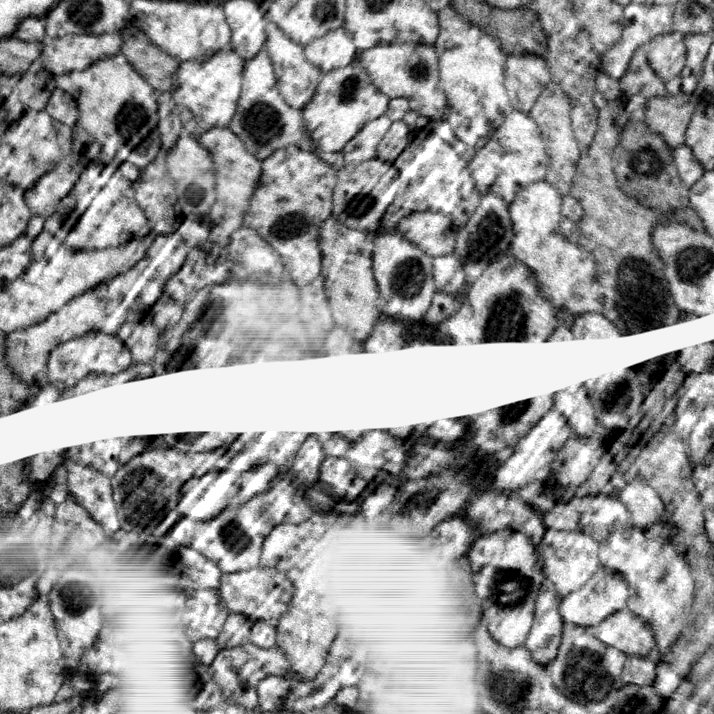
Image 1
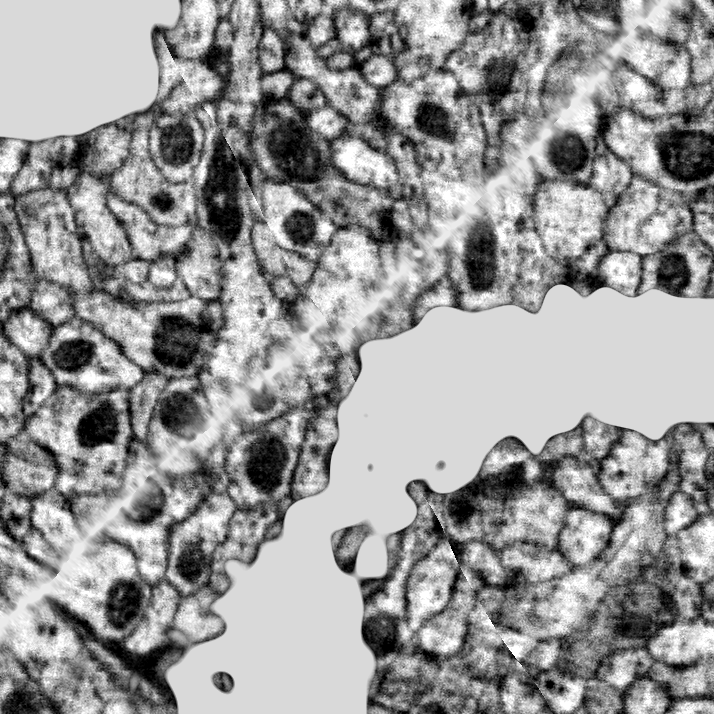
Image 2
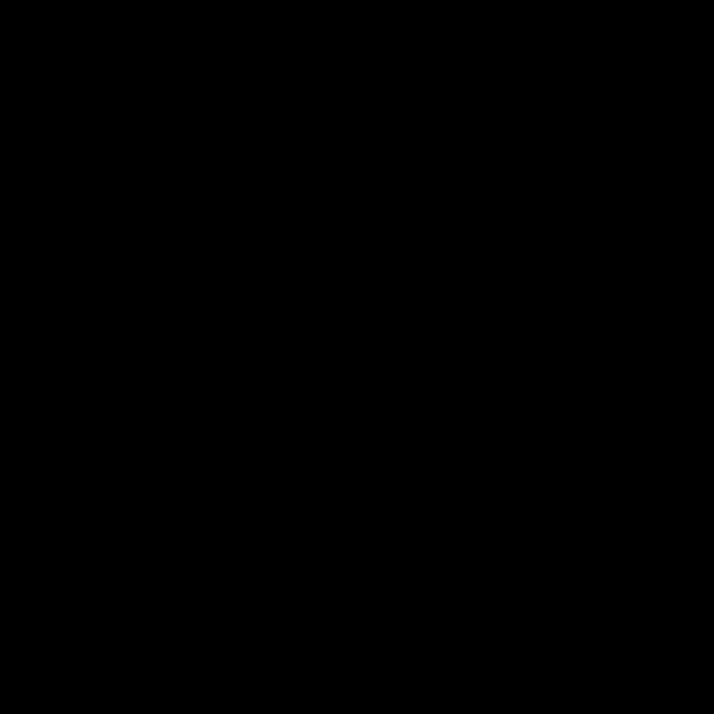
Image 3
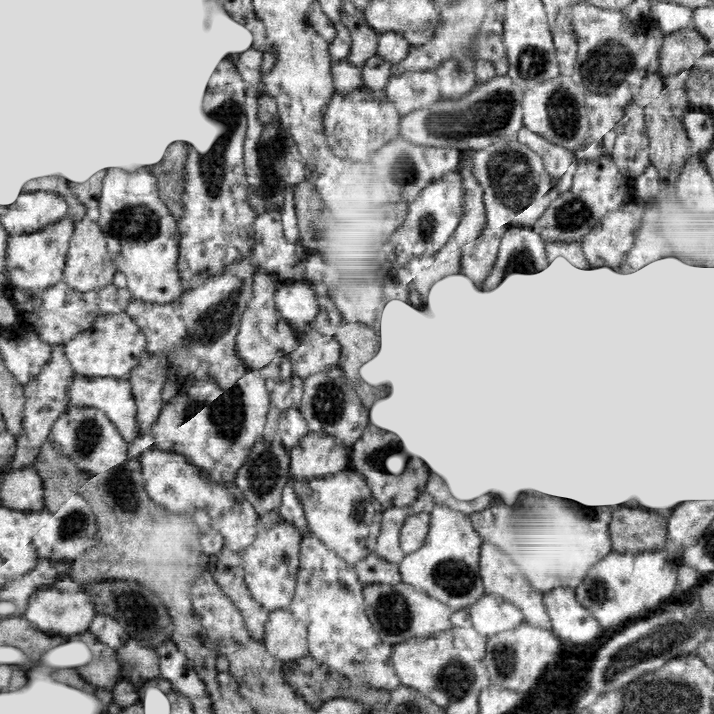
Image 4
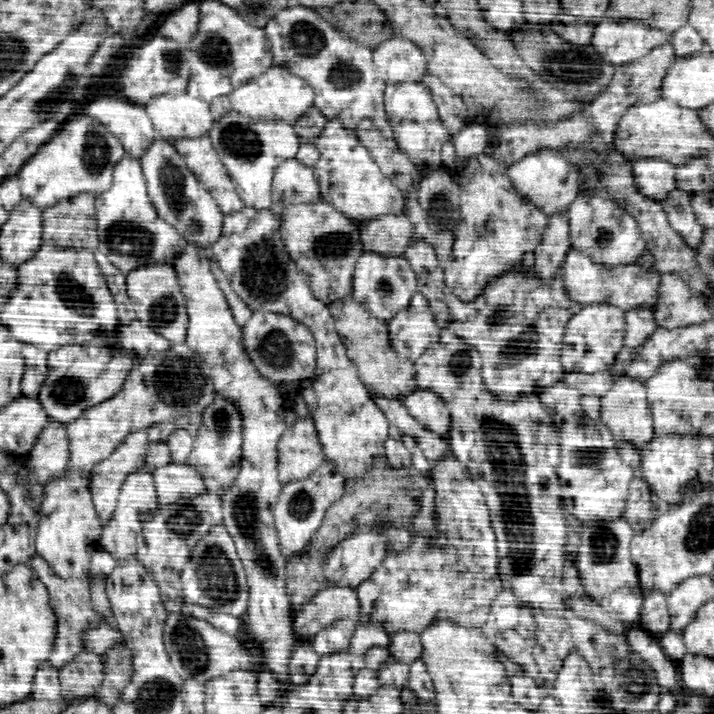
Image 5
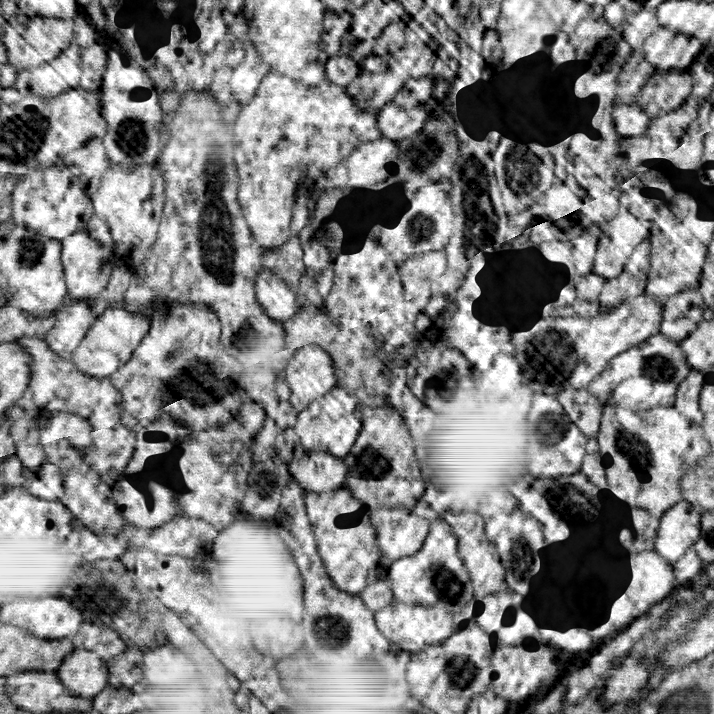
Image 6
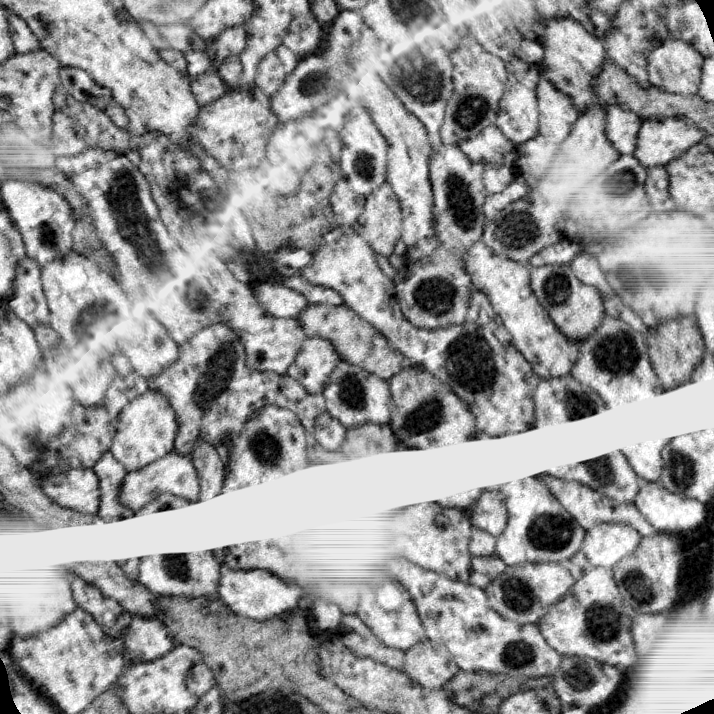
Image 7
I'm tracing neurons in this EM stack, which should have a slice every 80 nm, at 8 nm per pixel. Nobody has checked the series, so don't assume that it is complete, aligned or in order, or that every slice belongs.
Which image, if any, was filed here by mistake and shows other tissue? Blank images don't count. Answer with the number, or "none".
none

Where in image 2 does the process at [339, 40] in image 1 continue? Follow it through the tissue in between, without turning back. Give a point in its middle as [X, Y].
[200, 614]

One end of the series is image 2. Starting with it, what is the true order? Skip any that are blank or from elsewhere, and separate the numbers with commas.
2, 6, 5, 7, 4, 1

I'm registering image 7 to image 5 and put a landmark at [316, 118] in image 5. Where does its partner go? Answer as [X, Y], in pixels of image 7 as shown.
[485, 584]

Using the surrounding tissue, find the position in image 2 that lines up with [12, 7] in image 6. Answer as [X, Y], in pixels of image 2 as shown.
[686, 21]

